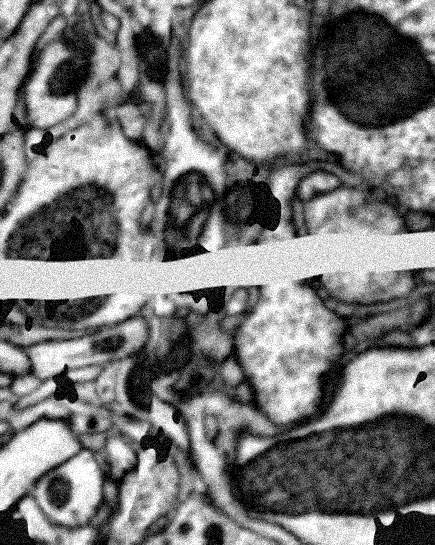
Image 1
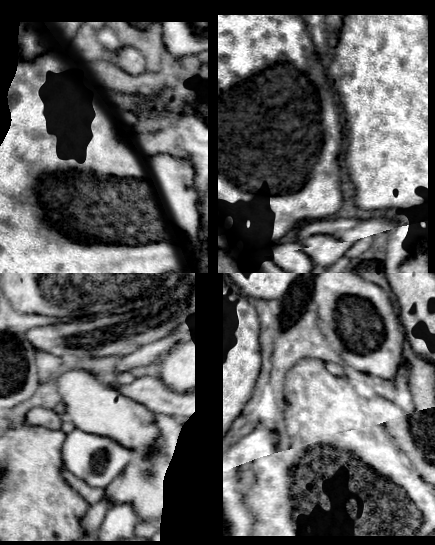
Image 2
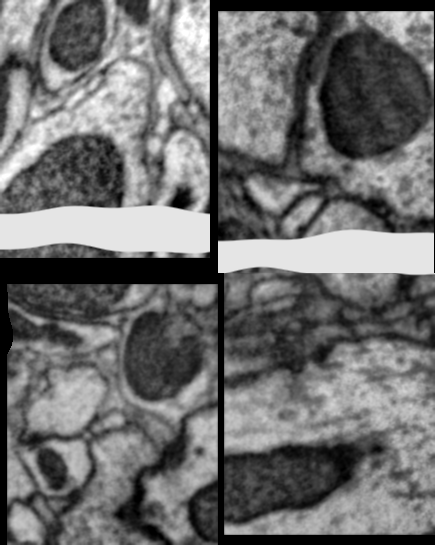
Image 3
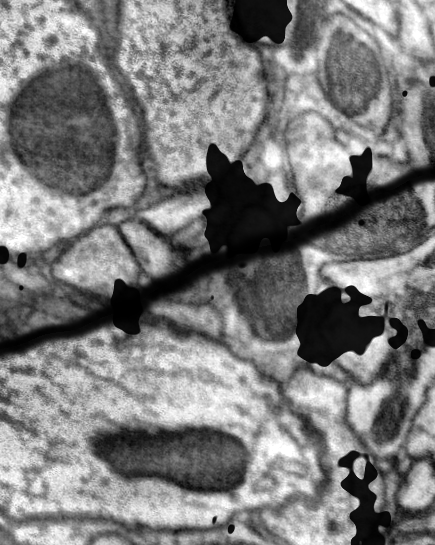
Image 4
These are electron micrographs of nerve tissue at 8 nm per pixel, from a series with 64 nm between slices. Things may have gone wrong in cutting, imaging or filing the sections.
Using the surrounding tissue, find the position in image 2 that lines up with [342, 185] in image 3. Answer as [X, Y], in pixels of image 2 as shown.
[291, 229]

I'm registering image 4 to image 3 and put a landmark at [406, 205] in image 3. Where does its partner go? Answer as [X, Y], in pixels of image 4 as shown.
[32, 243]

